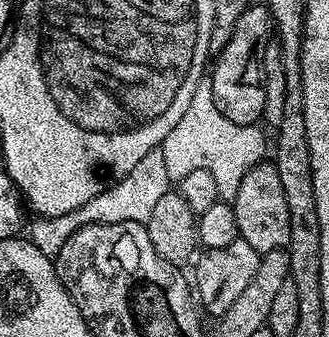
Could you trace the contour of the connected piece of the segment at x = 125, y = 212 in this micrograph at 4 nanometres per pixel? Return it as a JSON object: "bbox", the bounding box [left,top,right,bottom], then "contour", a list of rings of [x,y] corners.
{"bbox":[29,147,171,257],"contour":[[[159,147],[155,148],[145,153],[128,174],[108,184],[97,197],[81,205],[80,209],[75,209],[73,213],[63,213],[60,217],[34,218],[29,241],[35,244],[41,253],[53,257],[77,229],[87,224],[116,224],[120,221],[146,224],[150,214],[153,213],[154,206],[161,201],[161,197],[170,190],[170,187],[171,180],[165,168],[163,150]]]}

